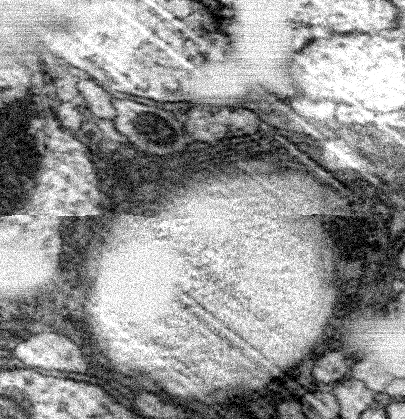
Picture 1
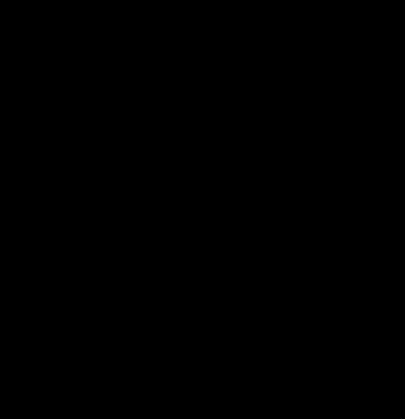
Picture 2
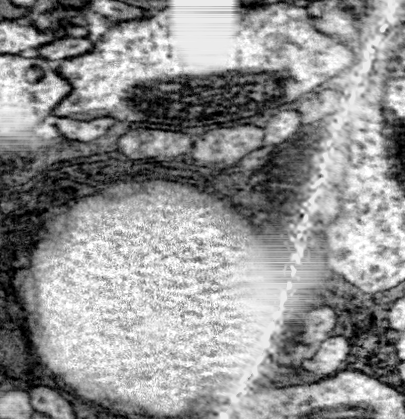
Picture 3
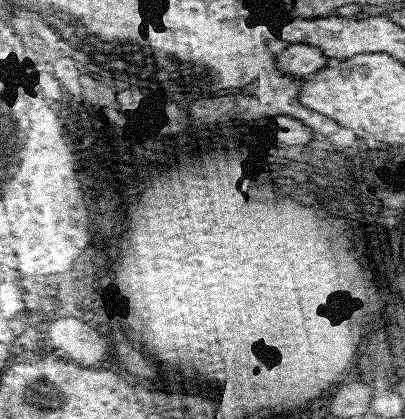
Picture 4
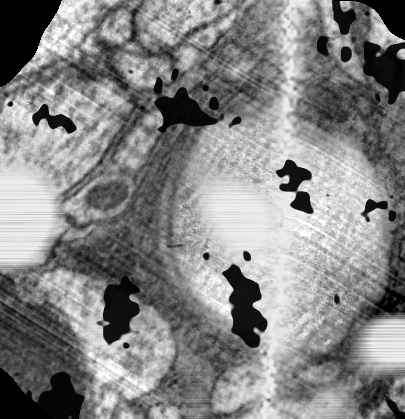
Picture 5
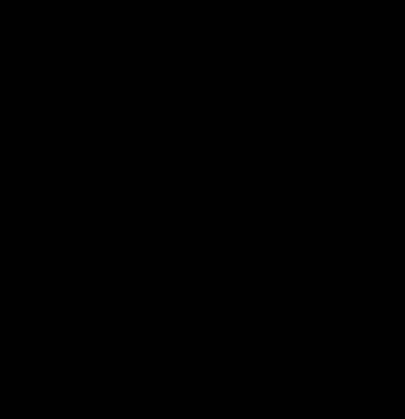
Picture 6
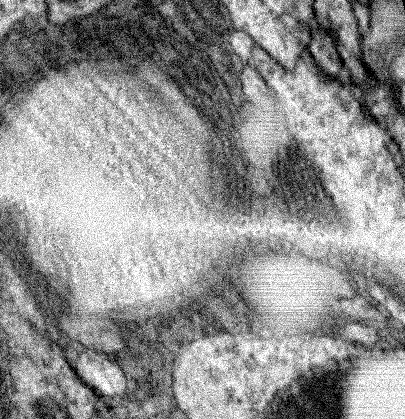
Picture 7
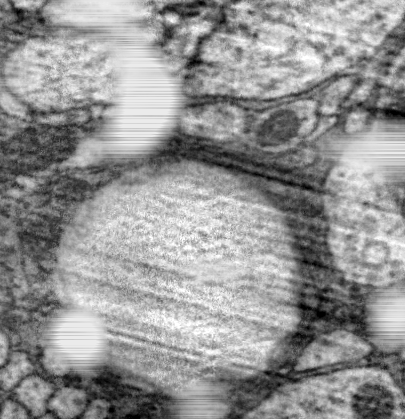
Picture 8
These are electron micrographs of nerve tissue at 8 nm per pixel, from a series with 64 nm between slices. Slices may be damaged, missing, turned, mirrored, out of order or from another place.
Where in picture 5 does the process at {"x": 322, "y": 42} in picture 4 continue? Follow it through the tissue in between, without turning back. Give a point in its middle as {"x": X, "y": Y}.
{"x": 79, "y": 6}

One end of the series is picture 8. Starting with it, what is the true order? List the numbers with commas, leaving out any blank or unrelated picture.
8, 1, 5, 4, 7, 3

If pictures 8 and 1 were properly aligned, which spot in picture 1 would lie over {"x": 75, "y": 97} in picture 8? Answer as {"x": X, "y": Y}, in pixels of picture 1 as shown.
{"x": 349, "y": 96}

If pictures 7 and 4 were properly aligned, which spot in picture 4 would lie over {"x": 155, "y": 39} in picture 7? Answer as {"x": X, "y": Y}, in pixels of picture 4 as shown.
{"x": 370, "y": 219}

